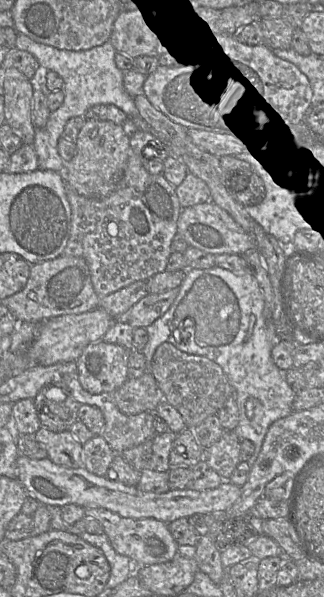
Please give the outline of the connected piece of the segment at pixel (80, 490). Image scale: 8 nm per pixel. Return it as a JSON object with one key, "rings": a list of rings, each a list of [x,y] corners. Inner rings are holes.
{"rings":[[[24,455],[17,458],[17,479],[22,483],[27,495],[31,495],[46,506],[62,507],[76,504],[83,508],[105,508],[122,517],[140,519],[153,518],[171,523],[179,518],[188,518],[195,513],[225,512],[240,497],[241,487],[224,480],[219,486],[206,490],[189,488],[168,490],[164,493],[141,491],[137,486],[129,486],[106,476],[97,476],[84,467],[67,468],[45,459],[31,459]]]}

